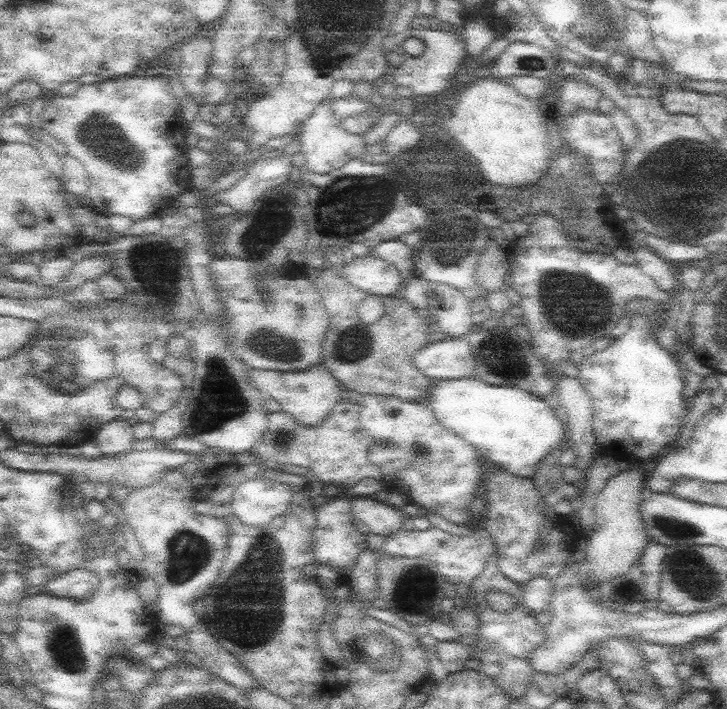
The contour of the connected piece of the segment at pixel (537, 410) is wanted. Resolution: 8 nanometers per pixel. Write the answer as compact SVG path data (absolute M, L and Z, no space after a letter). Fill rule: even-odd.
M474 378L442 380L432 386L425 404L434 412L434 416L453 434L462 438L462 441L473 445L493 464L522 478L534 478L540 461L555 447L561 446L568 437L566 425L547 400L516 386L494 386L494 384L488 386L486 382Z

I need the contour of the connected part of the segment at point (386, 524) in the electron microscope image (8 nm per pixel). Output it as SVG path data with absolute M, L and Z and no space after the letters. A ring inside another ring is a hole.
M366 495L352 501L352 512L355 519L364 524L367 532L386 537L398 532L409 522L408 514L400 507L373 500L370 496L366 498Z

